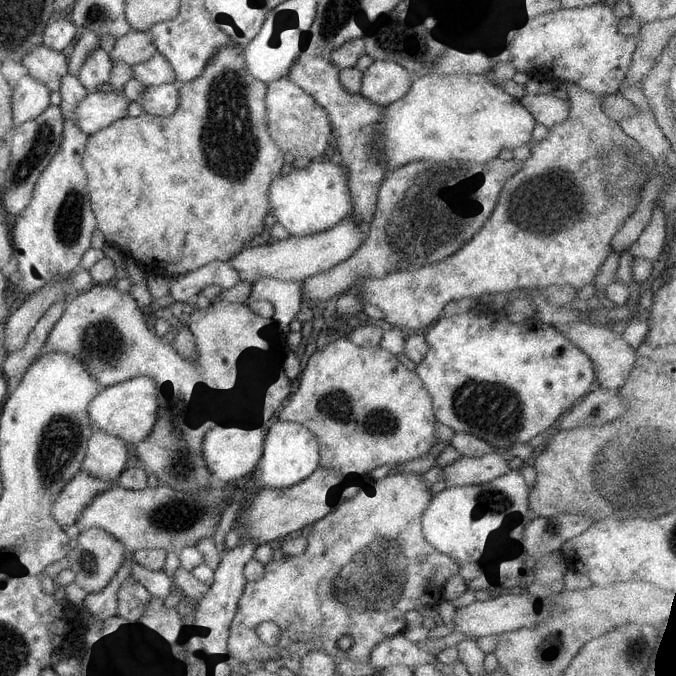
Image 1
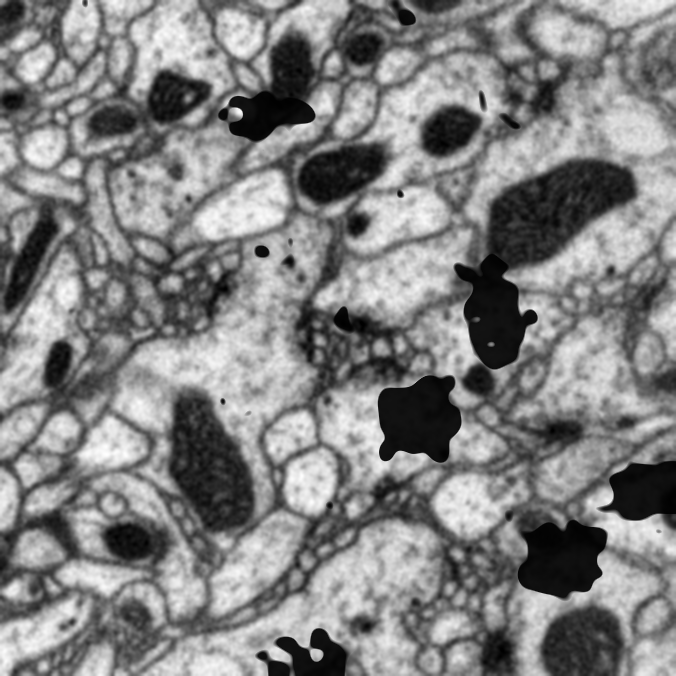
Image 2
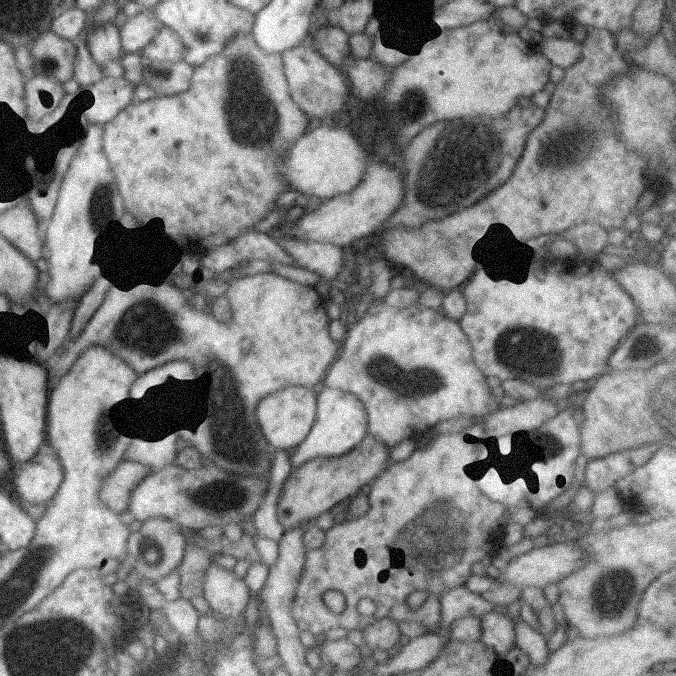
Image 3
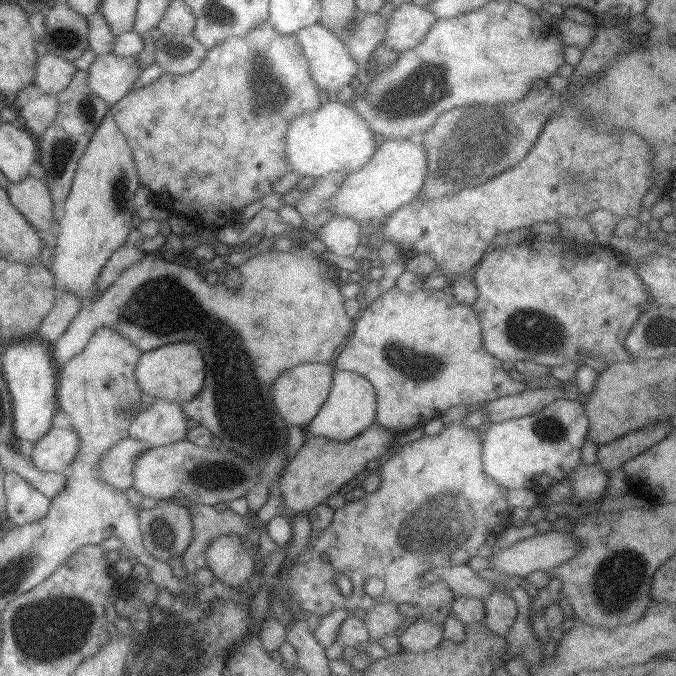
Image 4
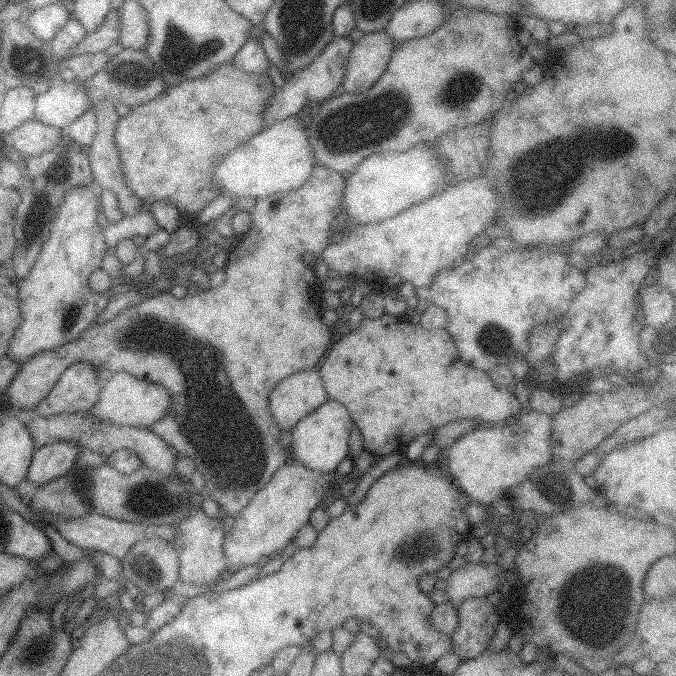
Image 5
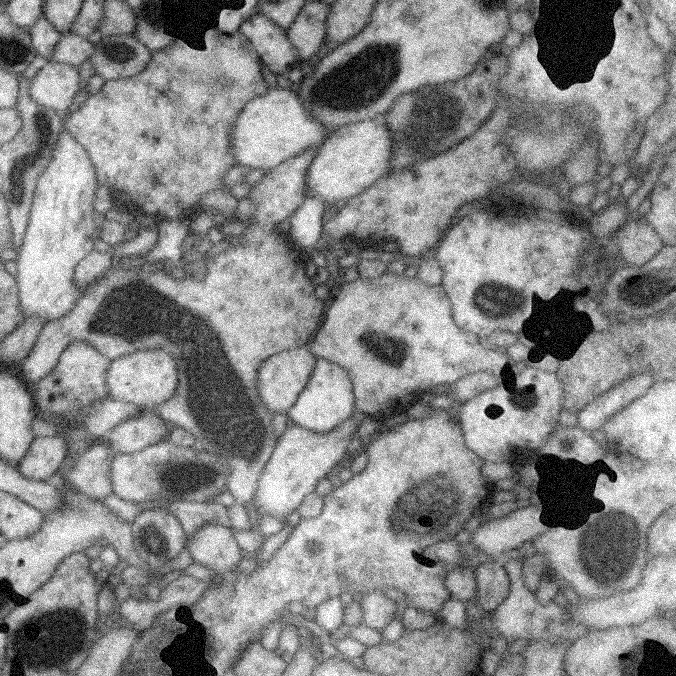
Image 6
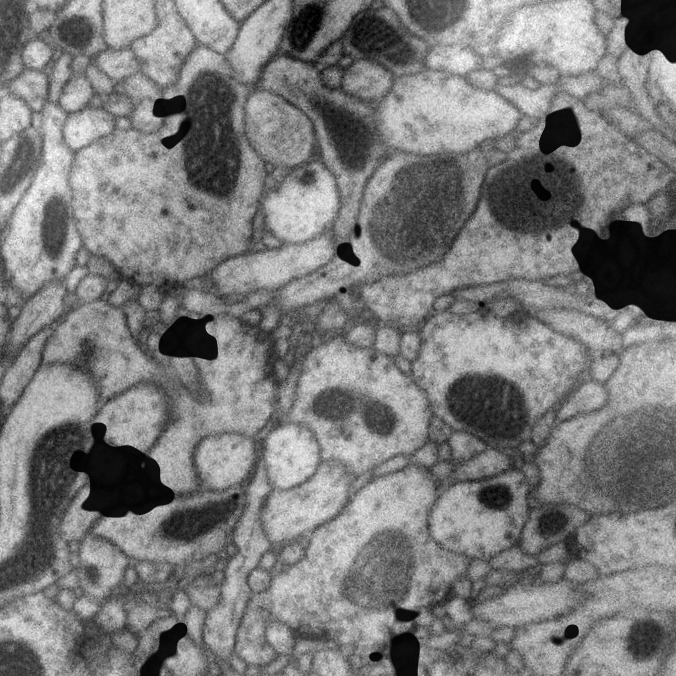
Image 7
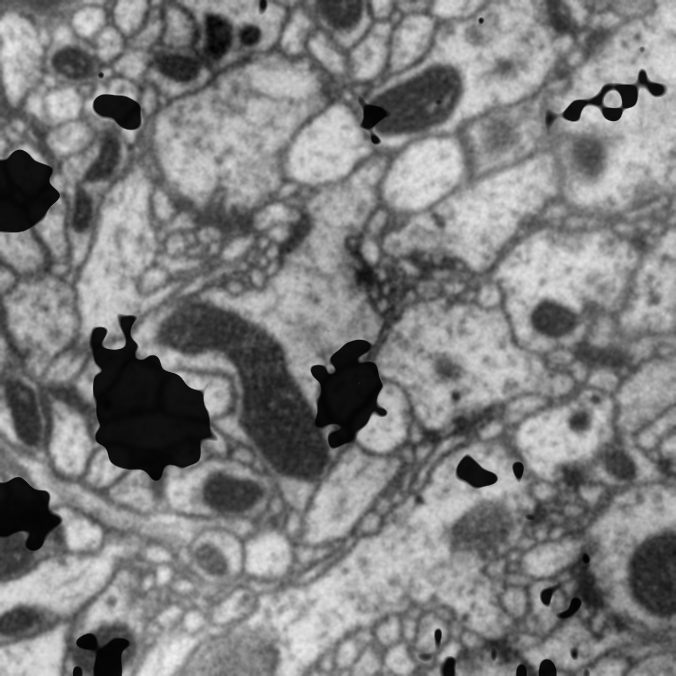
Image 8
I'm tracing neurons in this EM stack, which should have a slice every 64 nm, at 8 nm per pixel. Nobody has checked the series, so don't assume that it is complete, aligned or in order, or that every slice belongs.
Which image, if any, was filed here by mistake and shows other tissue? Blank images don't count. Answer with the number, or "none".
none

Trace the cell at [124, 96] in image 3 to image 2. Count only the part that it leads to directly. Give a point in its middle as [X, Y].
[43, 149]

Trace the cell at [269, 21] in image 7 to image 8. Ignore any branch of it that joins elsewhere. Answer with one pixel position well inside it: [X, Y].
[301, 23]

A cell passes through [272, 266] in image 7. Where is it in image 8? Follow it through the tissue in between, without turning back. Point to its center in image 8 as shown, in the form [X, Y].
[427, 170]

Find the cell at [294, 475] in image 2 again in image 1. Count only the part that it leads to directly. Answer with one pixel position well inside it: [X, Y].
[291, 453]

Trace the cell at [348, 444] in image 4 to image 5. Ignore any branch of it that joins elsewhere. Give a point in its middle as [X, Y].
[283, 507]

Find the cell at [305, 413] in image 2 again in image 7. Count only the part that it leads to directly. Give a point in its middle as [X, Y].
[225, 460]

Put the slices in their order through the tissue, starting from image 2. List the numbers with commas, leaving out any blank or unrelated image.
2, 5, 8, 6, 4, 3, 1, 7

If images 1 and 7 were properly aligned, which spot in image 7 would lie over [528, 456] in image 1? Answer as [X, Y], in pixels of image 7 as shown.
[525, 448]

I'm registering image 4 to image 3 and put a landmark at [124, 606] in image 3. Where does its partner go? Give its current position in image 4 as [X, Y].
[134, 582]

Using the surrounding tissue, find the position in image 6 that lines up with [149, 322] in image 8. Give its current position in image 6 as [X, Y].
[85, 308]

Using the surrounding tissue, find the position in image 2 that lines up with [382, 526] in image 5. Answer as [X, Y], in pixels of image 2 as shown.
[374, 569]

